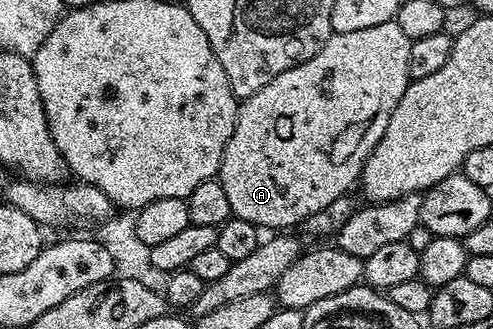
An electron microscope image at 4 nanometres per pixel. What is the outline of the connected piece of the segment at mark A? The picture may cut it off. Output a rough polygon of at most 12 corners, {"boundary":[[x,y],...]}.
{"boundary":[[397,20],[331,32],[238,106],[231,214],[301,226],[359,184],[412,80]]}

